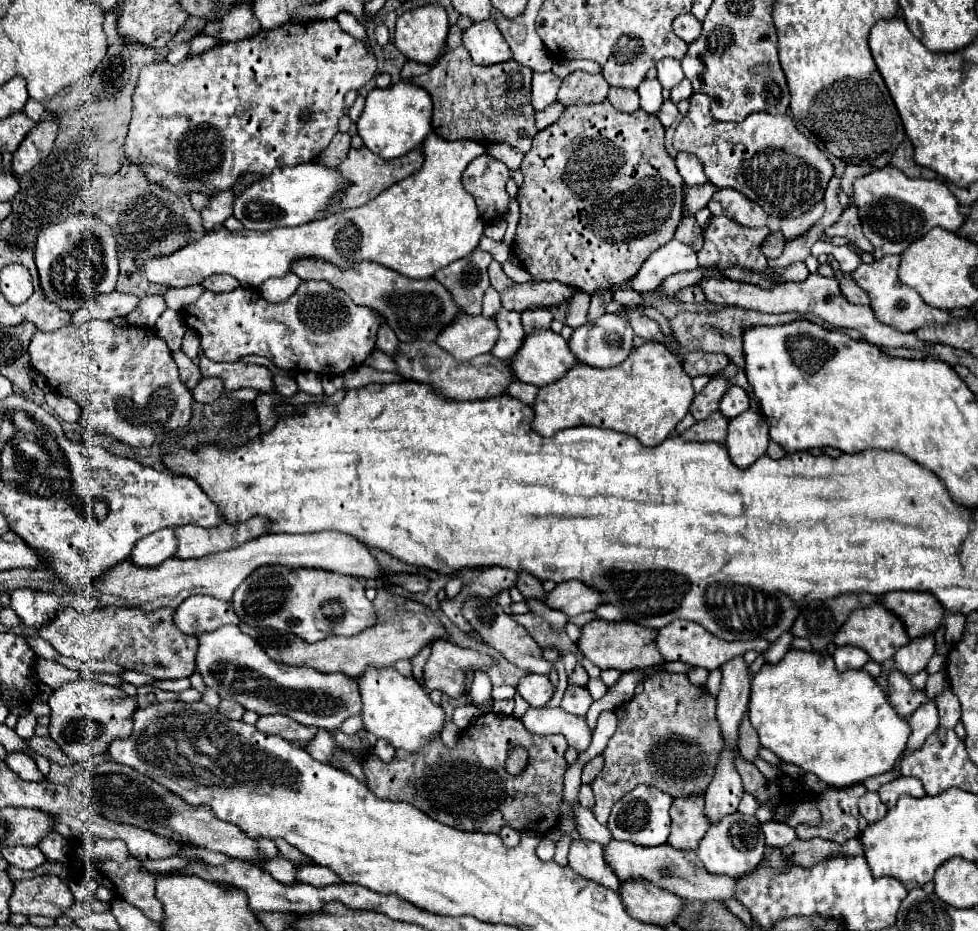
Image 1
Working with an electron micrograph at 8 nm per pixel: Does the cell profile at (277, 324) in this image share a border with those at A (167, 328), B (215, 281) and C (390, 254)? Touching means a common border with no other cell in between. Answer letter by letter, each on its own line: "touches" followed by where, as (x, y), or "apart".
A: touches (184, 320)
B: touches (221, 291)
C: touches (248, 287)

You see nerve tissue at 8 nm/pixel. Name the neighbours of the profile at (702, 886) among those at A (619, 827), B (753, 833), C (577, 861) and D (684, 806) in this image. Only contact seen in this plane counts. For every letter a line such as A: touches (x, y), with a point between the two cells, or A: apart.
A: touches (639, 844)
B: touches (711, 871)
C: touches (611, 865)
D: touches (679, 848)

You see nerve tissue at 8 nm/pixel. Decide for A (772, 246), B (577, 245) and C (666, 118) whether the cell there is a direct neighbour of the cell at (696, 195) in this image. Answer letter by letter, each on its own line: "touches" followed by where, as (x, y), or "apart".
A: apart
B: touches (683, 200)
C: apart

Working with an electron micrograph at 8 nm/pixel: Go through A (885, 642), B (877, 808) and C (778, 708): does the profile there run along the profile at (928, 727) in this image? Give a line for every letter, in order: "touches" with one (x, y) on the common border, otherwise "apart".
A: apart
B: apart
C: touches (907, 737)

